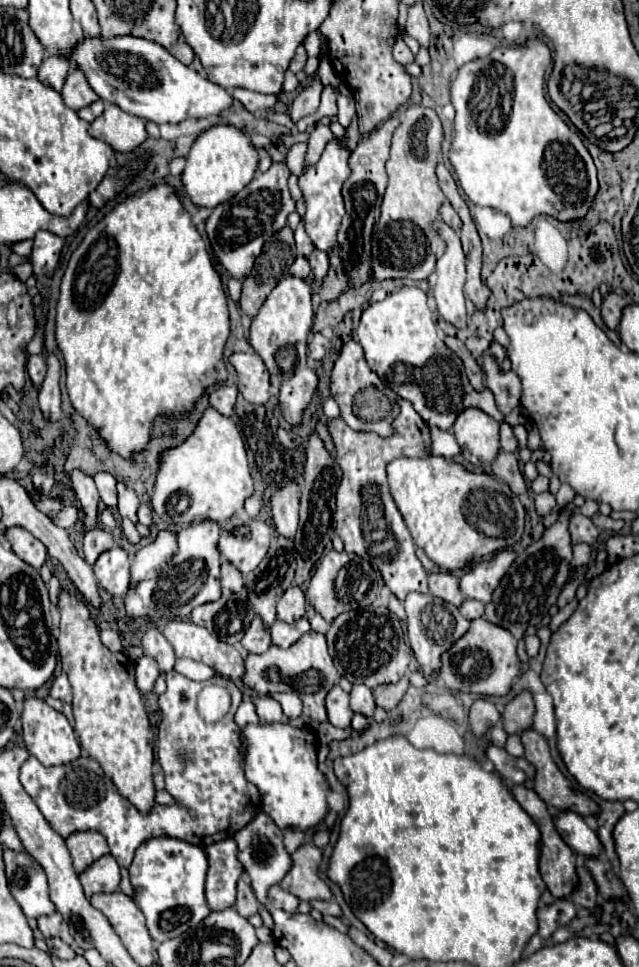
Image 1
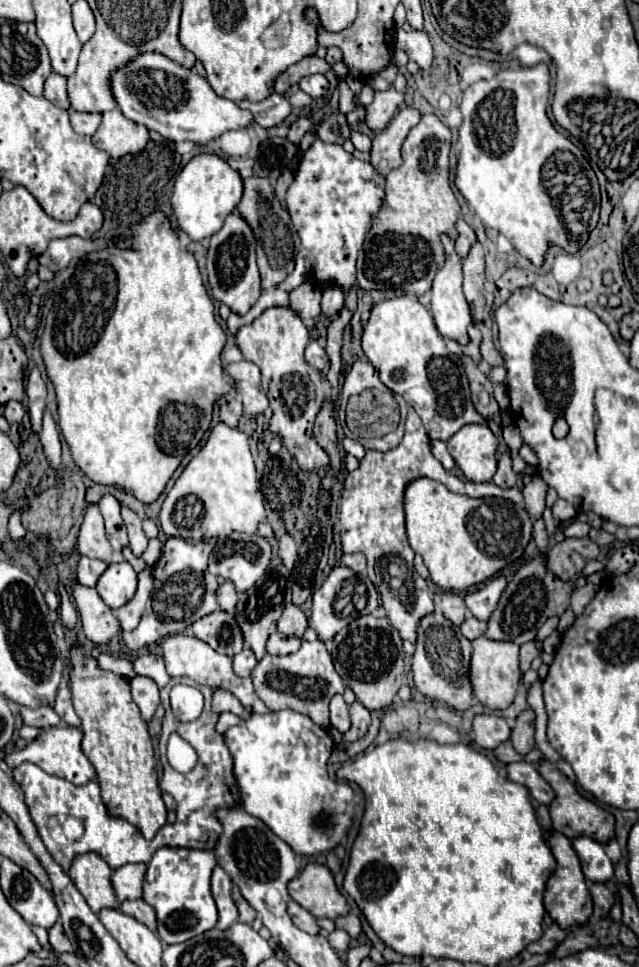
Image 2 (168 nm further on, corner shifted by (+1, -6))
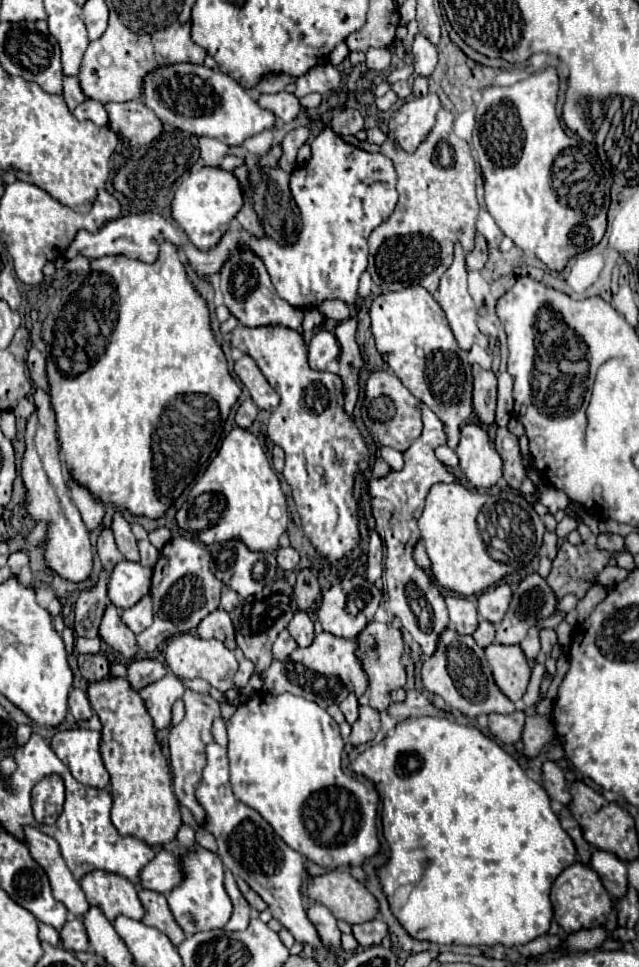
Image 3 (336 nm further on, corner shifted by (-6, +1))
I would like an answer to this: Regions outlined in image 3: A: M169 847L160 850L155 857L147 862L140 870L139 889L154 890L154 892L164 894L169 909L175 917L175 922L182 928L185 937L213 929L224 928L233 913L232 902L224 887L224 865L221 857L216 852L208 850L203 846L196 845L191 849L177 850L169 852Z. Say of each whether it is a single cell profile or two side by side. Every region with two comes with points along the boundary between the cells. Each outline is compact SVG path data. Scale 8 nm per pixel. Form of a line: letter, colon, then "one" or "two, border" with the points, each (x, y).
A: two, border (180, 852), (177, 860), (181, 878), (165, 896)

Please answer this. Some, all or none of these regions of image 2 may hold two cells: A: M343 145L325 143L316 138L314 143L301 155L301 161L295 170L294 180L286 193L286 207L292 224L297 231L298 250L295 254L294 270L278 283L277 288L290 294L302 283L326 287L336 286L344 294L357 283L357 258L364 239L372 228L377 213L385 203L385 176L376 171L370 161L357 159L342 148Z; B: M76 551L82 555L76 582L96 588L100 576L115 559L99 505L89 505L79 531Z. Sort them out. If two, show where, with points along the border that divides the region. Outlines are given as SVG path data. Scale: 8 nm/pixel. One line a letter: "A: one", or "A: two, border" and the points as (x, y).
A: one
B: two, border (82, 556), (98, 558), (107, 564)

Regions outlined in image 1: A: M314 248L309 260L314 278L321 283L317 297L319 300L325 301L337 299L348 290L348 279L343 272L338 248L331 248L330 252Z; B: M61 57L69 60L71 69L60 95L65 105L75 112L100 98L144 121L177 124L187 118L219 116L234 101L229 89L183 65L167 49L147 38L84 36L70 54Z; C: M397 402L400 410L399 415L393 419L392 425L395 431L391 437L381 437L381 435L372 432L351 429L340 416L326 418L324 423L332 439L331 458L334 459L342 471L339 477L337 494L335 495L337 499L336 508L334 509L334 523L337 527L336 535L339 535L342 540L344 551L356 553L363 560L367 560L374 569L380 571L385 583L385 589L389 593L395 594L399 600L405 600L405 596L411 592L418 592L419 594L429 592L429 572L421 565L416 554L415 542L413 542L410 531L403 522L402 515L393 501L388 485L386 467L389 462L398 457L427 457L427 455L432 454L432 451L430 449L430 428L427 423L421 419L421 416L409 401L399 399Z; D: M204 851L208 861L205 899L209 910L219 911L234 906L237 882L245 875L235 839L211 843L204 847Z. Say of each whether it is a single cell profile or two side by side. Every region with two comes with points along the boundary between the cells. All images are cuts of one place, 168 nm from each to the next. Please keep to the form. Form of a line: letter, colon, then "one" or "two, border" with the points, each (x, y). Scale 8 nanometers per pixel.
A: two, border (328, 252), (328, 266), (321, 282)
B: two, border (71, 68), (76, 67), (82, 73), (88, 85), (100, 97)
C: one
D: one

